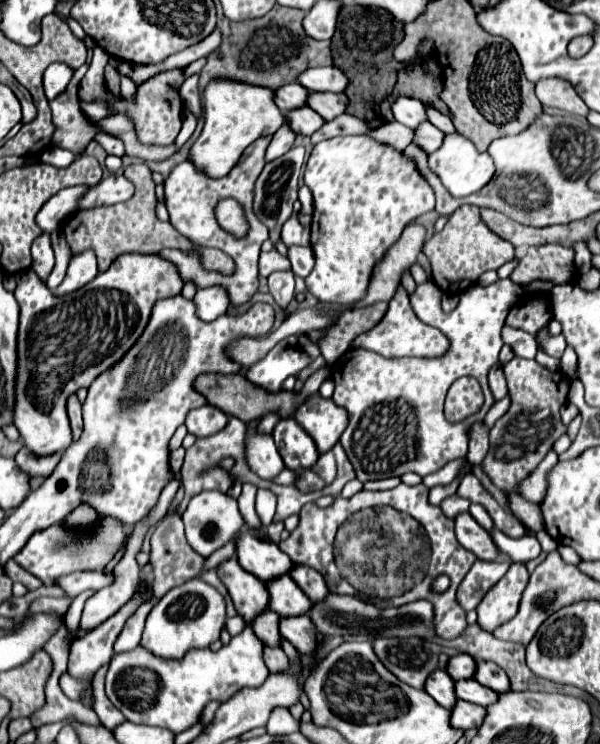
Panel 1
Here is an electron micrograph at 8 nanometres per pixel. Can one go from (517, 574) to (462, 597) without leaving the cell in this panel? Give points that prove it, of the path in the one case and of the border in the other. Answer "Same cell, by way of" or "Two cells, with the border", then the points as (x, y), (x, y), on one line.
Two cells, with the border (476, 610), (485, 594), (507, 573), (512, 562)

